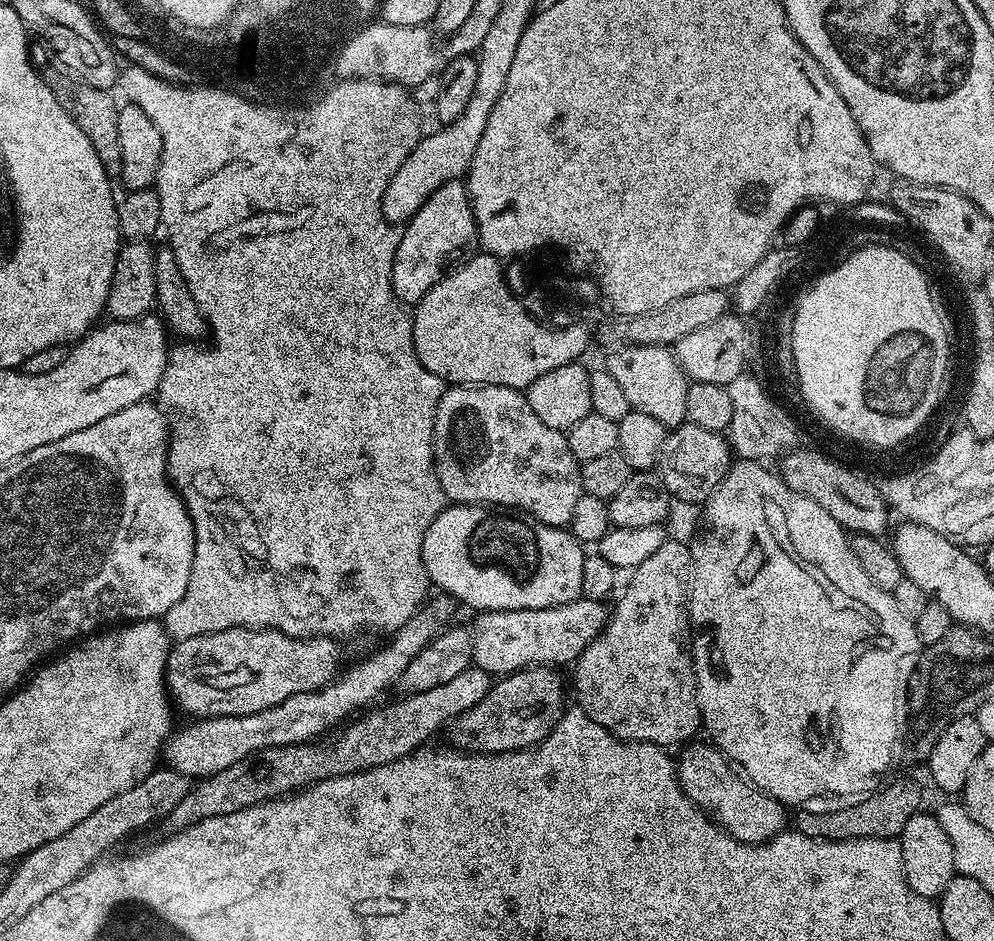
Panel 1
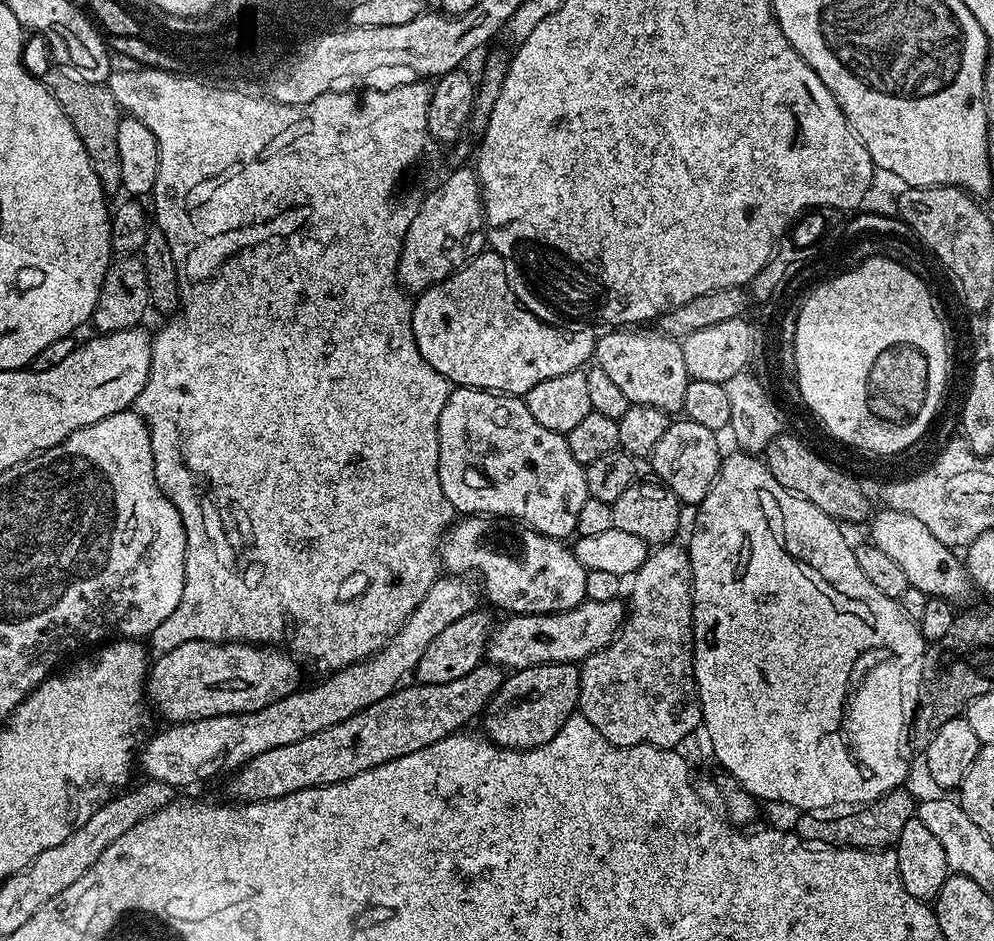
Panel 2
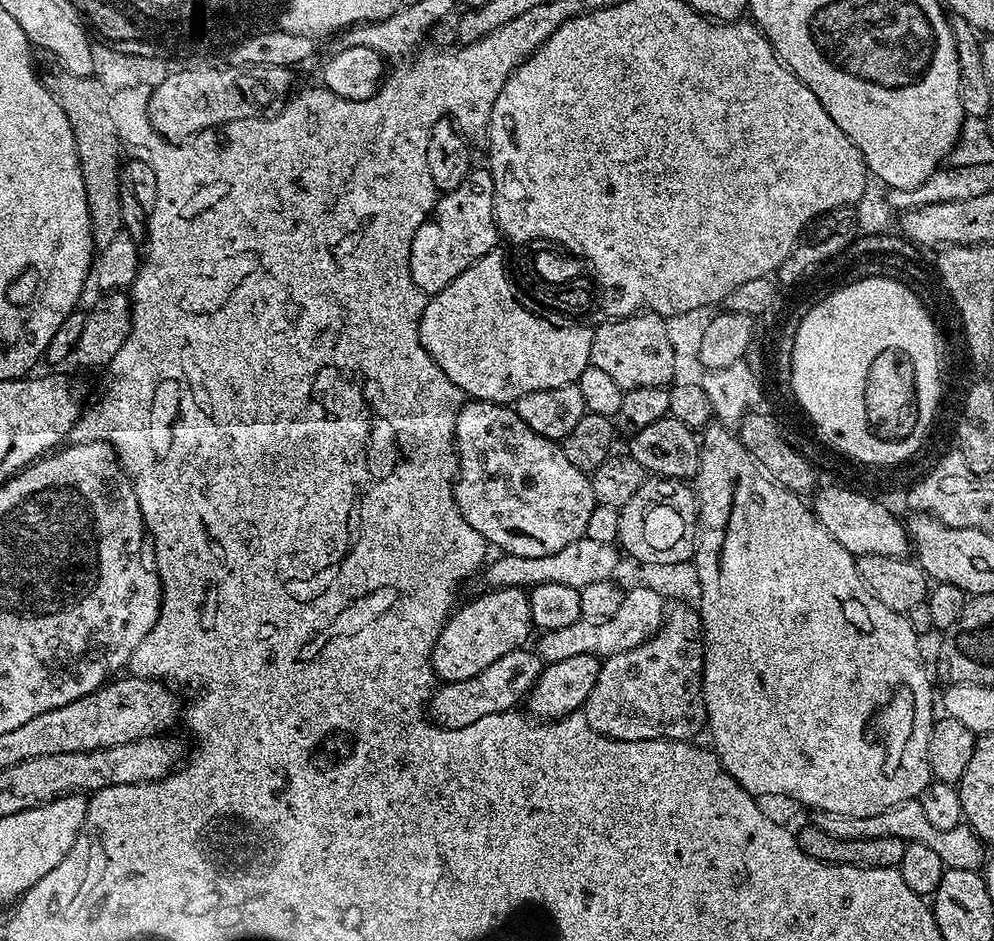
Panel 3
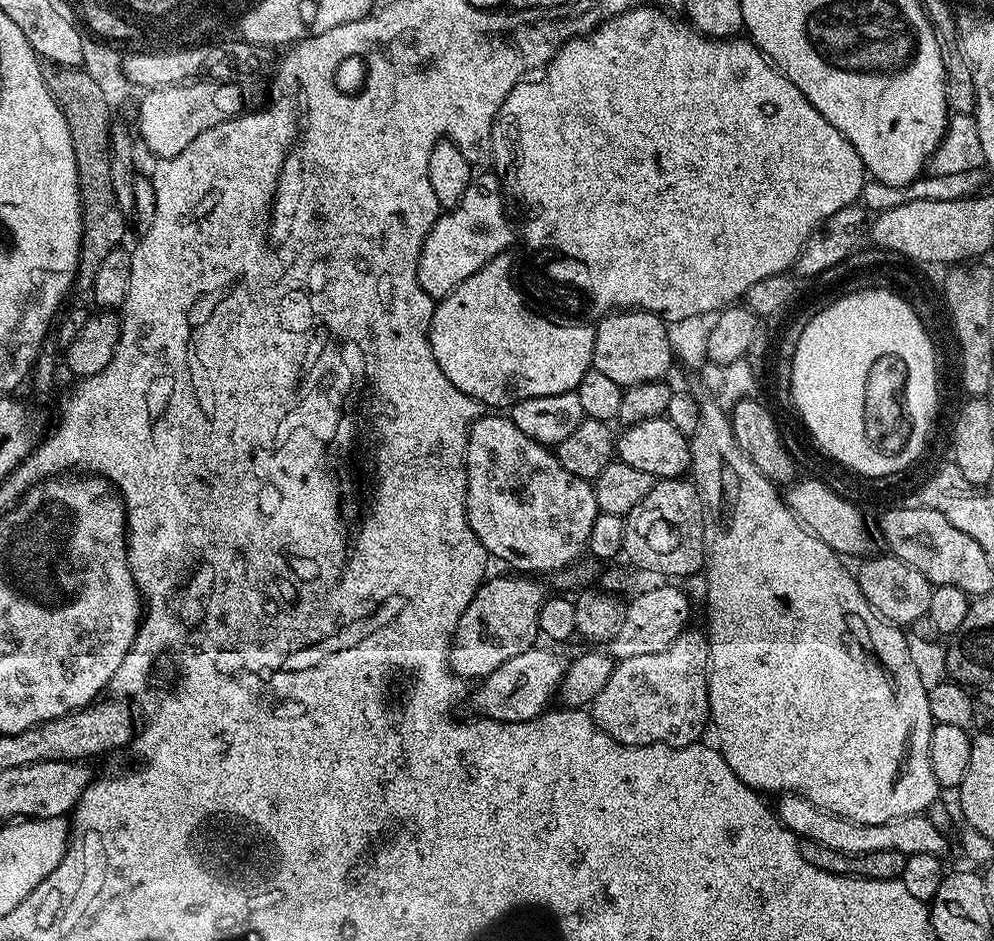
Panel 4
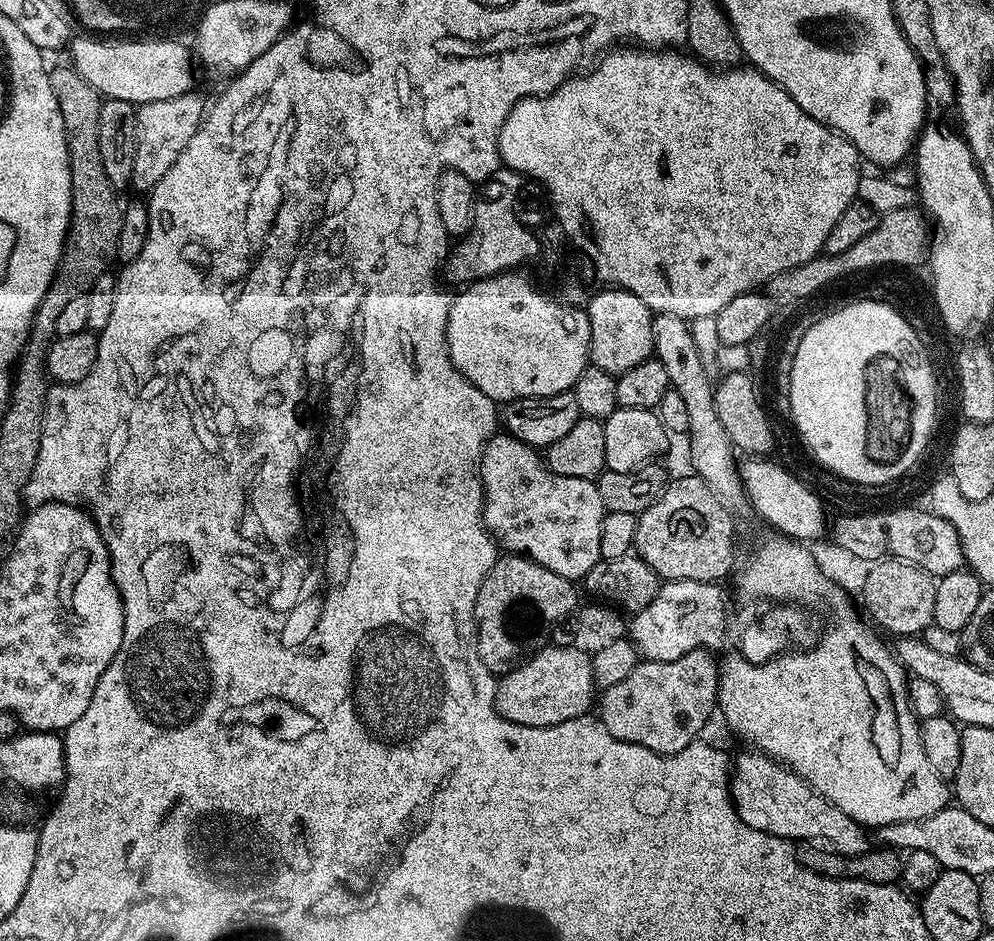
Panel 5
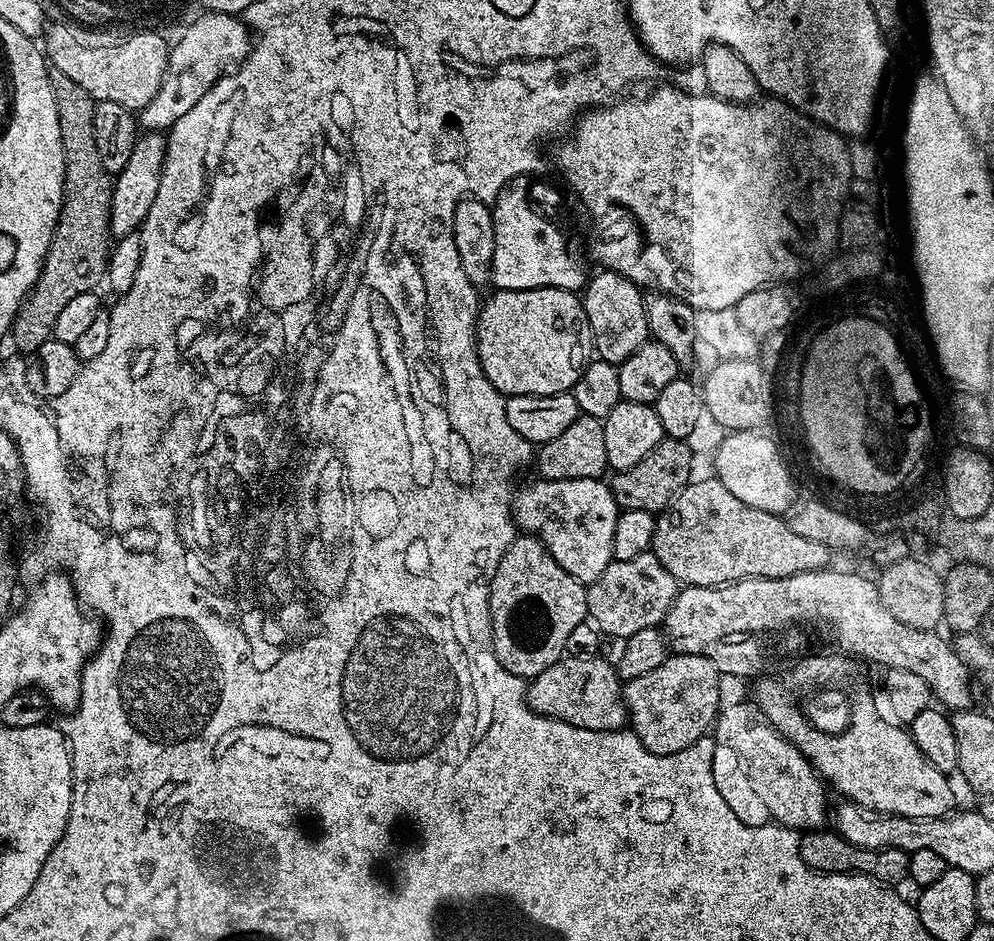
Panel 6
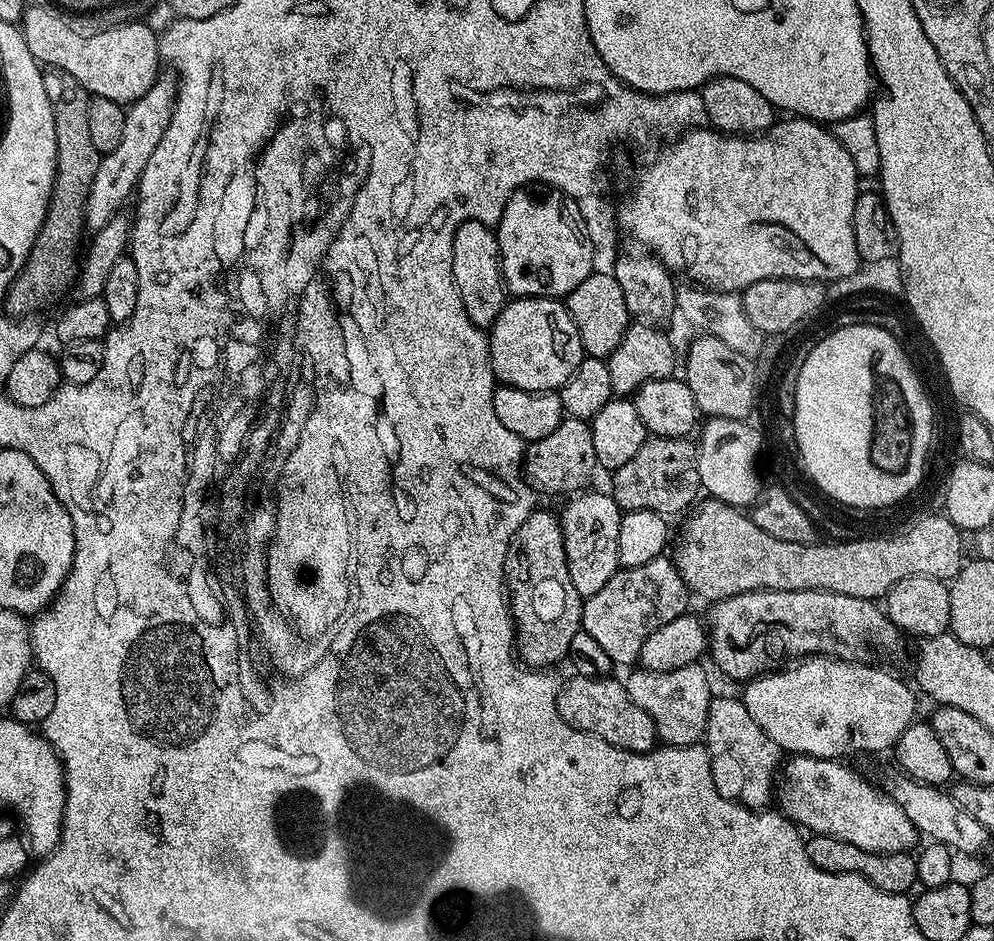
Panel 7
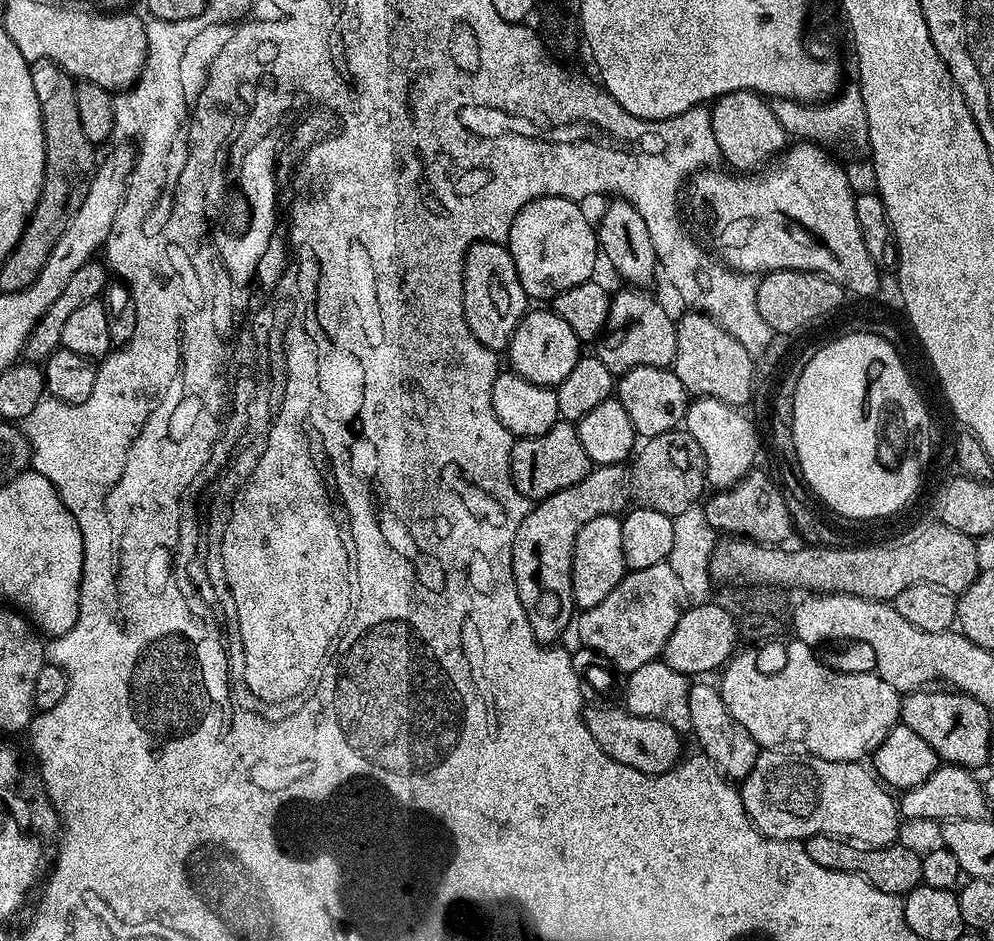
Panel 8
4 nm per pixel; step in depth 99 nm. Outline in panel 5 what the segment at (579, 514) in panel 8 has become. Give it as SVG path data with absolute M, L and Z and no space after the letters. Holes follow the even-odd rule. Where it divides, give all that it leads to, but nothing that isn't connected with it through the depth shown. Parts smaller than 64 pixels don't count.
M501 555L486 574L476 599L476 645L484 665L493 674L500 674L525 654L545 647L554 625L577 611L576 588L573 581L546 570L528 556Z

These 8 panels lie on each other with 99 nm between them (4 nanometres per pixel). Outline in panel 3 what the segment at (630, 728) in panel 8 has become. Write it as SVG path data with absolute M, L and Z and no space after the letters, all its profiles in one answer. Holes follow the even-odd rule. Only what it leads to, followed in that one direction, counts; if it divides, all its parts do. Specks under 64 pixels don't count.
M517 650L498 658L498 662L490 662L482 674L474 674L469 680L441 683L432 704L440 720L450 725L467 724L470 720L515 709L516 700L523 701L527 697L542 671L541 657L535 651L524 651Z

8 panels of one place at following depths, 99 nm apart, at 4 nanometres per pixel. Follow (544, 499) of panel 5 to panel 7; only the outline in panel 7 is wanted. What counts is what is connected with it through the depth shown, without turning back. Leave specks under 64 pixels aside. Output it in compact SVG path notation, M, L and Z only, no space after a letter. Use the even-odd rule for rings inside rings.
M584 490L573 495L567 501L569 504L565 506L564 513L561 511L558 516L564 535L564 553L568 559L570 578L574 582L574 590L578 590L581 598L597 594L620 568L618 526L622 510L607 491L592 491Z

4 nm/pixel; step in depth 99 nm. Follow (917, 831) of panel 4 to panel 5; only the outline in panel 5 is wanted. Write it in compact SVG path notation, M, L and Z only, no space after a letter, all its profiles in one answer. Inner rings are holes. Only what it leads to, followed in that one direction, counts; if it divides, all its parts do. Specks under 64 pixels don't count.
M744 751L748 752L742 753L737 760L735 757L730 768L730 795L740 820L746 822L746 826L769 832L772 836L781 836L784 840L805 840L818 846L818 850L830 850L843 856L857 856L869 851L869 833L864 825L842 814L838 806L818 794L780 761L765 756L763 752Z

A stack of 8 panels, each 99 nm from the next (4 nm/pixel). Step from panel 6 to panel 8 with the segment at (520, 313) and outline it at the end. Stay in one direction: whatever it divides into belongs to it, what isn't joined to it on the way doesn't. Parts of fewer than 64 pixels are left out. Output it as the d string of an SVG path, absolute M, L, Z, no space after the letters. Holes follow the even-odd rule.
M529 310L524 313L514 334L510 338L506 349L506 357L510 363L511 371L518 373L522 378L526 378L535 384L545 386L555 386L574 370L574 362L578 362L582 355L582 342L570 330L567 322L562 322L558 314L551 310L545 312L535 312Z

